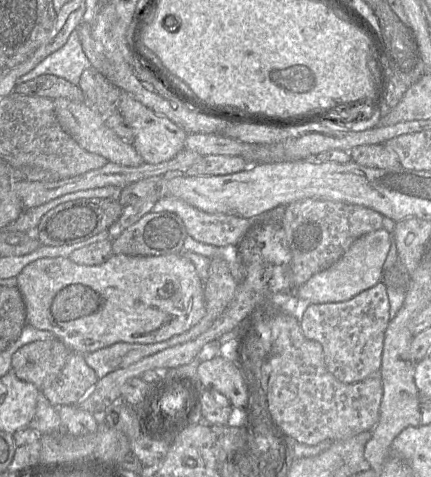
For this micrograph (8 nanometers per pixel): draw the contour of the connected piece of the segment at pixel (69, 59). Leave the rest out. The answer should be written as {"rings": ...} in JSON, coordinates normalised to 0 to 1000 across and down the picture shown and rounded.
{"rings":[[[174,61],[139,103],[44,161],[37,176],[70,170],[93,157],[128,157],[179,176],[190,153],[209,140],[213,140],[211,130],[190,103],[181,65]]]}

